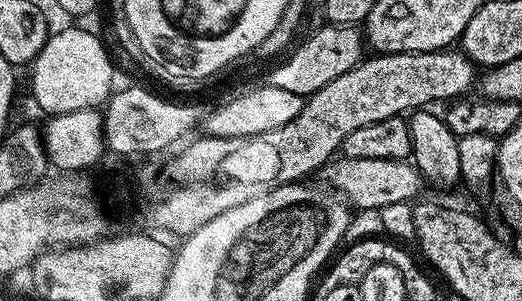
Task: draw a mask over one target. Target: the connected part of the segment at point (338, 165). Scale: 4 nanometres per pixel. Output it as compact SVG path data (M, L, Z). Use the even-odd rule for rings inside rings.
M344 156L334 157L319 171L332 189L336 190L358 211L365 209L384 209L400 202L412 203L418 197L423 179L420 171L409 160L355 160ZM414 197L414 198L413 198Z

